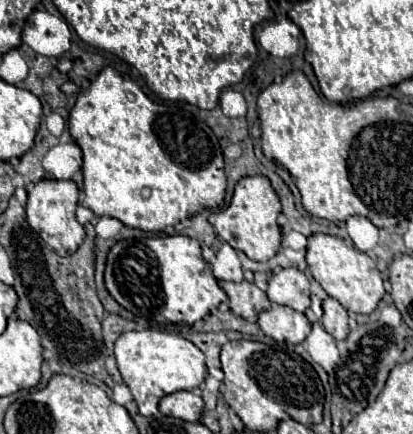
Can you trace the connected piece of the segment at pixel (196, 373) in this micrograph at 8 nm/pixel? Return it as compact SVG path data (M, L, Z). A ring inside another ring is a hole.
M161 329L123 333L115 341L115 359L123 381L127 383L139 405L139 413L145 417L151 417L159 411L157 405L161 397L183 389L195 389L205 381L207 375L205 355L201 353L201 349L185 337Z

